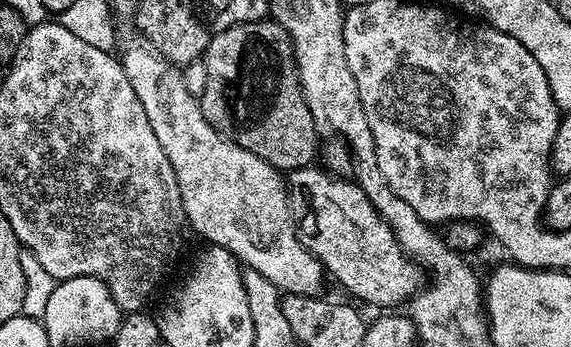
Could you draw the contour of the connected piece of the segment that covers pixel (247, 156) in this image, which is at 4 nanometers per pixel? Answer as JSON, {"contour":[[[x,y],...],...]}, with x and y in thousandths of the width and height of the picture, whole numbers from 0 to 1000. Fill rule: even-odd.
{"contour":[[[259,124],[226,127],[219,153],[208,161],[212,190],[222,219],[231,222],[236,271],[252,317],[261,323],[268,349],[273,398],[289,424],[292,455],[306,496],[306,513],[317,530],[319,582],[327,602],[327,646],[354,680],[359,697],[384,697],[385,712],[406,726],[429,772],[447,778],[468,801],[483,830],[499,847],[531,847],[562,853],[573,787],[560,752],[527,703],[520,677],[520,651],[503,550],[503,519],[487,487],[478,484],[454,444],[426,432],[405,409],[387,380],[363,352],[352,314],[352,291],[327,259],[324,210],[291,161],[282,161]]]}

